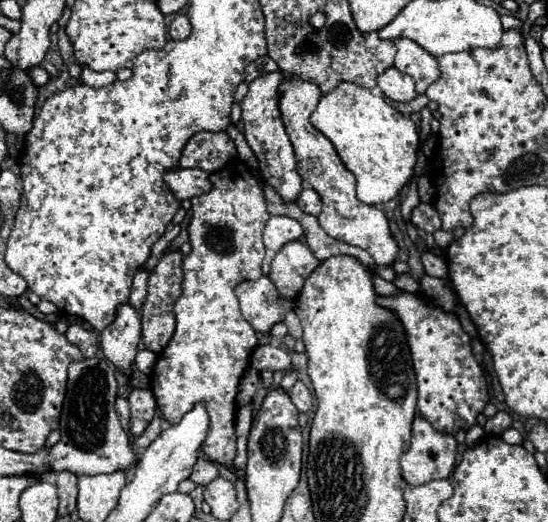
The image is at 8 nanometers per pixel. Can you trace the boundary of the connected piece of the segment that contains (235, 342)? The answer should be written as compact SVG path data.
M239 158L231 160L225 168L211 174L211 182L213 182L211 192L203 196L195 196L191 200L193 218L189 224L189 240L193 248L191 254L183 258L183 294L175 302L177 328L167 348L159 354L157 364L151 372L151 392L155 394L157 406L169 424L179 422L179 418L183 418L183 414L187 414L187 410L191 410L195 402L203 402L211 418L211 430L207 432L207 438L201 446L203 454L211 458L211 462L217 462L229 468L233 474L237 474L237 468L233 466L233 460L237 456L237 444L235 444L237 392L239 392L239 382L249 368L251 354L259 344L259 340L255 330L249 326L247 320L243 320L239 312L235 286L239 286L239 282L261 278L261 262L265 258L265 244L261 234L271 216L265 208L263 190L243 160Z

